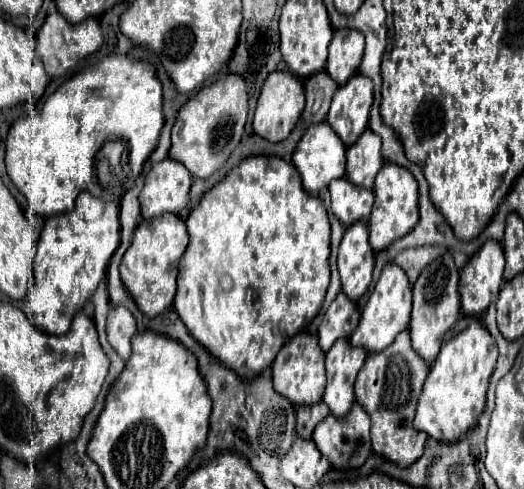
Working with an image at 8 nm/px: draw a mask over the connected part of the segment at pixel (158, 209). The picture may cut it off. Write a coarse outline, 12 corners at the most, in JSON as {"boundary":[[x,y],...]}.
{"boundary":[[169,157],[155,163],[139,193],[143,219],[179,215],[191,175]]}

